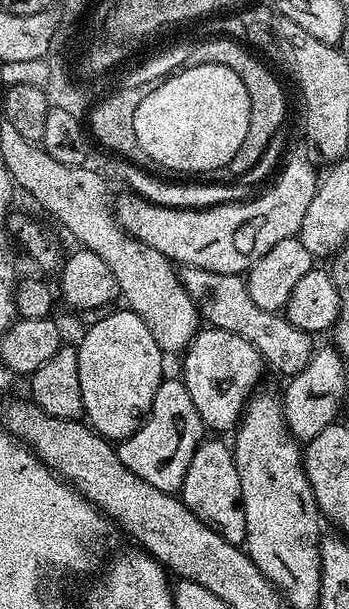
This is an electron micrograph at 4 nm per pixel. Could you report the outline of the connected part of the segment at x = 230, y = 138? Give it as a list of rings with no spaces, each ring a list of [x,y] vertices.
[[[194,62],[150,86],[133,114],[140,154],[169,171],[220,172],[239,153],[247,121],[251,121],[247,88],[235,69],[218,63]]]

